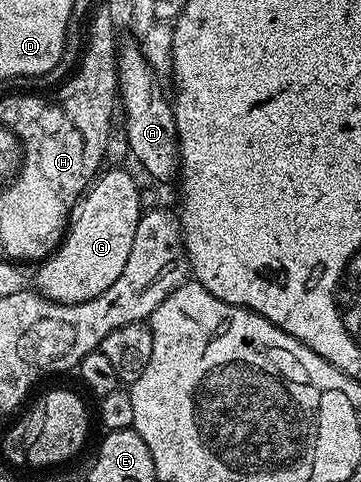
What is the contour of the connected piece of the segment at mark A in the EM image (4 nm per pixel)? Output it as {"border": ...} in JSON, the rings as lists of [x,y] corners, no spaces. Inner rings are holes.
{"border":[[[126,45],[117,50],[118,91],[120,108],[126,113],[128,147],[130,157],[142,164],[142,169],[158,181],[170,181],[179,176],[178,132],[174,118],[173,104],[162,94],[158,86],[158,77],[152,66],[146,62],[142,49],[138,45]]]}

